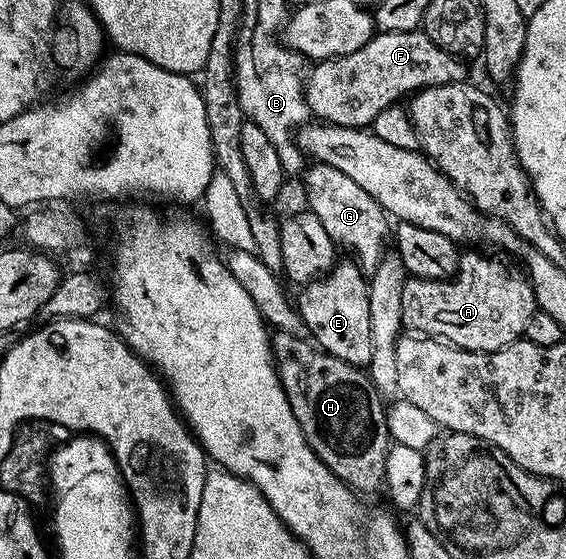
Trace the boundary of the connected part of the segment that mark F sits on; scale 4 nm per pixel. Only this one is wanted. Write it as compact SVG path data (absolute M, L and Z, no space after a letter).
M421 29L408 32L378 32L368 40L368 44L364 44L364 48L356 48L356 52L348 56L315 61L306 75L306 103L311 115L323 123L366 128L373 124L381 110L395 105L402 97L405 99L423 90L425 86L467 81L466 66L467 63L463 59L452 56L436 44L432 44L430 37Z

